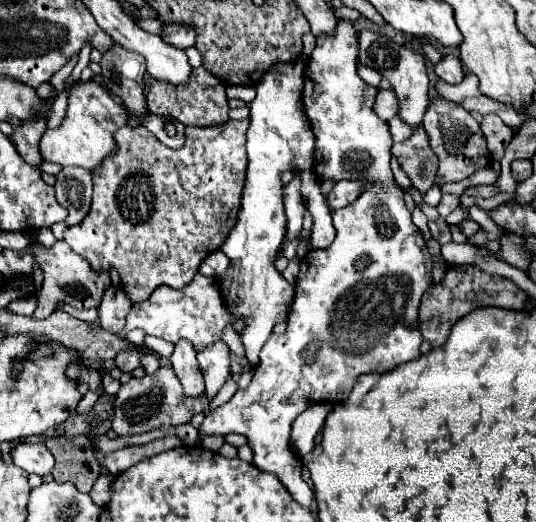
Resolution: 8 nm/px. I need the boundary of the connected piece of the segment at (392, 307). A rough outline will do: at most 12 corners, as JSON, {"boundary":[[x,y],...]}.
{"boundary":[[349,19],[303,107],[321,179],[361,179],[299,261],[283,335],[201,435],[239,433],[301,505],[289,435],[421,355],[431,255]]}

